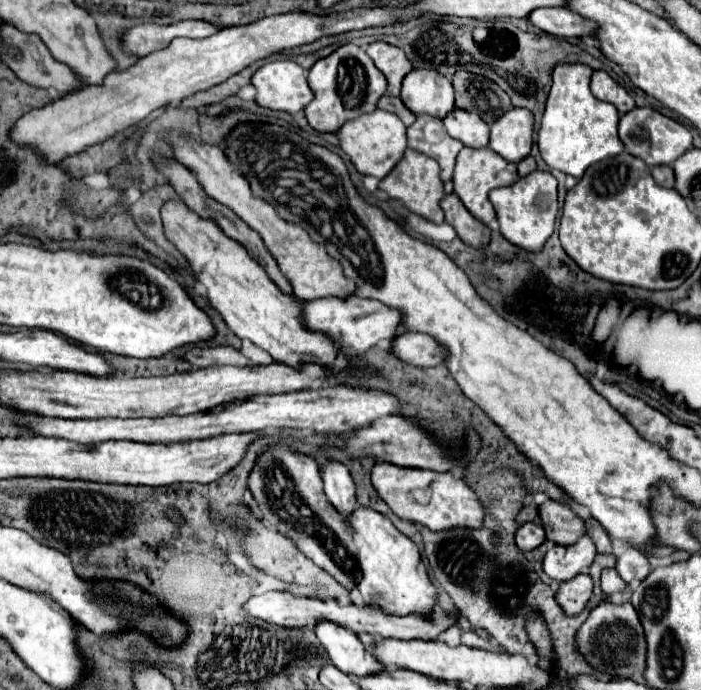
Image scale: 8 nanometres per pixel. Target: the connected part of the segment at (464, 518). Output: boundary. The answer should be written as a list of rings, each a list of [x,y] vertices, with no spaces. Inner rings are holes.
[[[378,461],[372,469],[372,485],[378,495],[386,501],[386,505],[404,521],[418,523],[432,531],[456,529],[456,525],[464,525],[464,529],[480,529],[484,521],[484,509],[478,495],[454,473],[438,473],[424,469],[404,469],[398,465],[390,465]]]

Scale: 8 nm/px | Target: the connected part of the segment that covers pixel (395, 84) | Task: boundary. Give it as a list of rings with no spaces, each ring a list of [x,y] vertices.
[[[376,41],[376,43],[372,43],[368,47],[366,53],[374,61],[374,65],[384,73],[384,77],[388,81],[386,93],[390,97],[398,97],[400,95],[400,87],[402,87],[402,79],[412,71],[412,65],[406,59],[404,51],[400,47]]]

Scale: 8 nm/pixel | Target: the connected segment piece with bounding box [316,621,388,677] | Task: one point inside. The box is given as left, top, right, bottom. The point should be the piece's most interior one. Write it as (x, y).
(345, 649)

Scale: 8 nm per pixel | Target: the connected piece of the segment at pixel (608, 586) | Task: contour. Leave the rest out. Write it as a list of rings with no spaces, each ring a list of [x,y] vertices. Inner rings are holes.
[[[604,569],[602,571],[602,589],[606,593],[618,593],[618,591],[624,591],[628,585],[622,581],[622,577],[618,575],[616,569]]]

